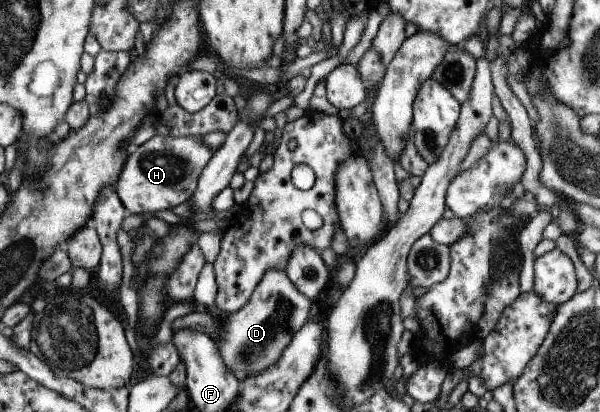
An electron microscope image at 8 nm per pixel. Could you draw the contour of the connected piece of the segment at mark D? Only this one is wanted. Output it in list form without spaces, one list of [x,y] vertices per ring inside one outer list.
[[[265,271],[247,303],[234,313],[223,315],[219,335],[214,337],[221,363],[231,371],[239,384],[265,367],[275,365],[291,337],[307,322],[312,301],[293,287],[284,271]]]

